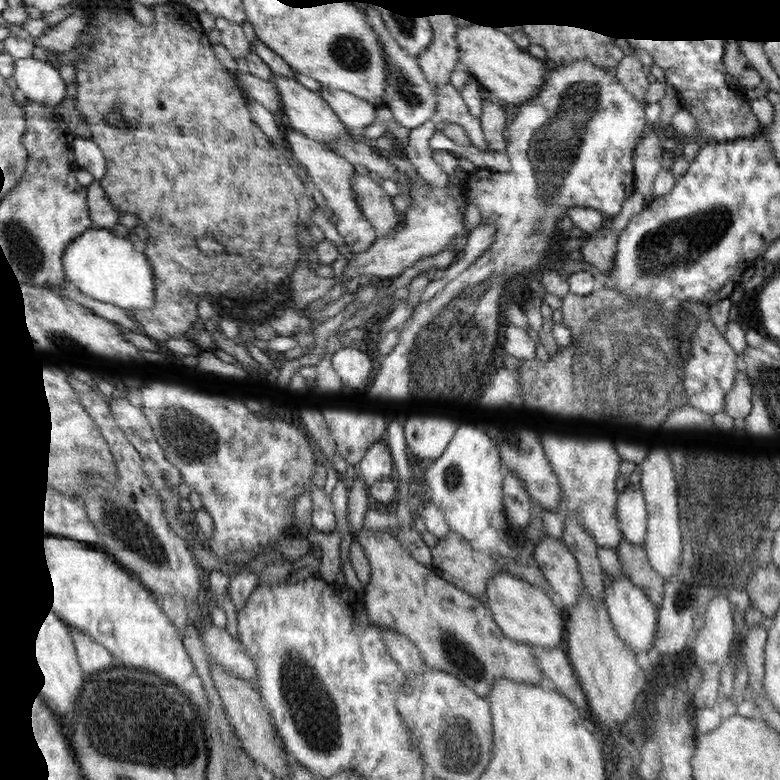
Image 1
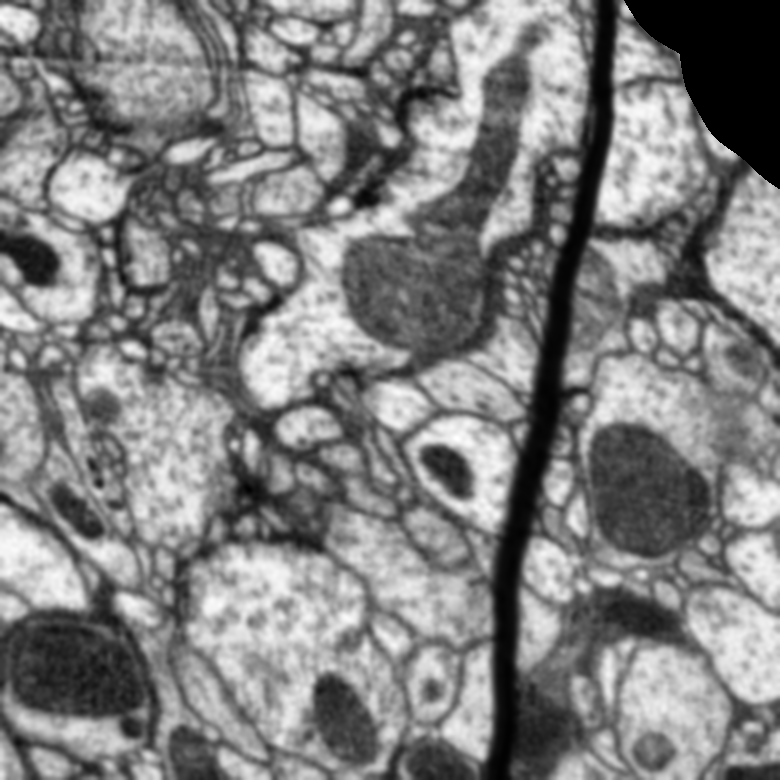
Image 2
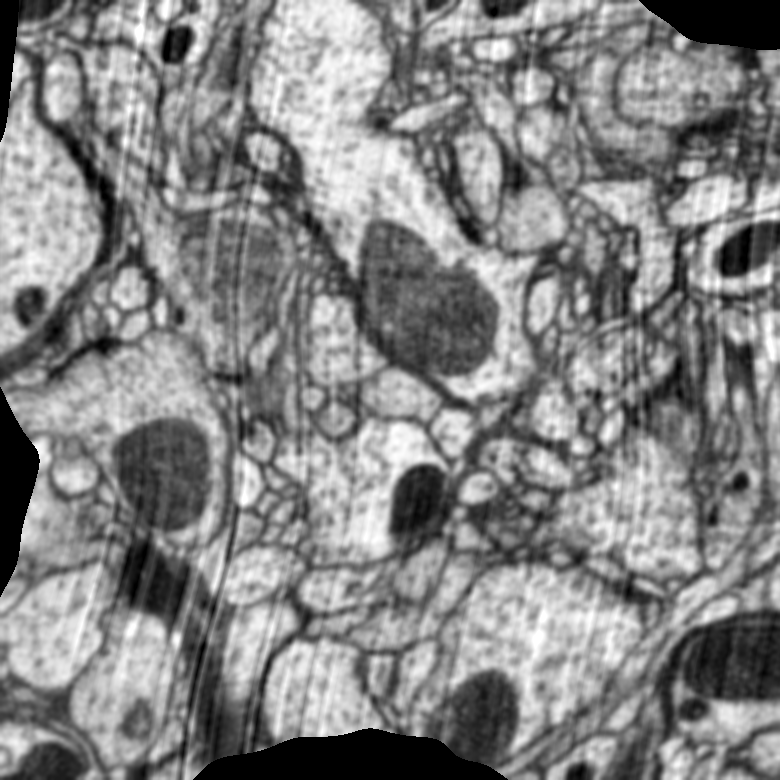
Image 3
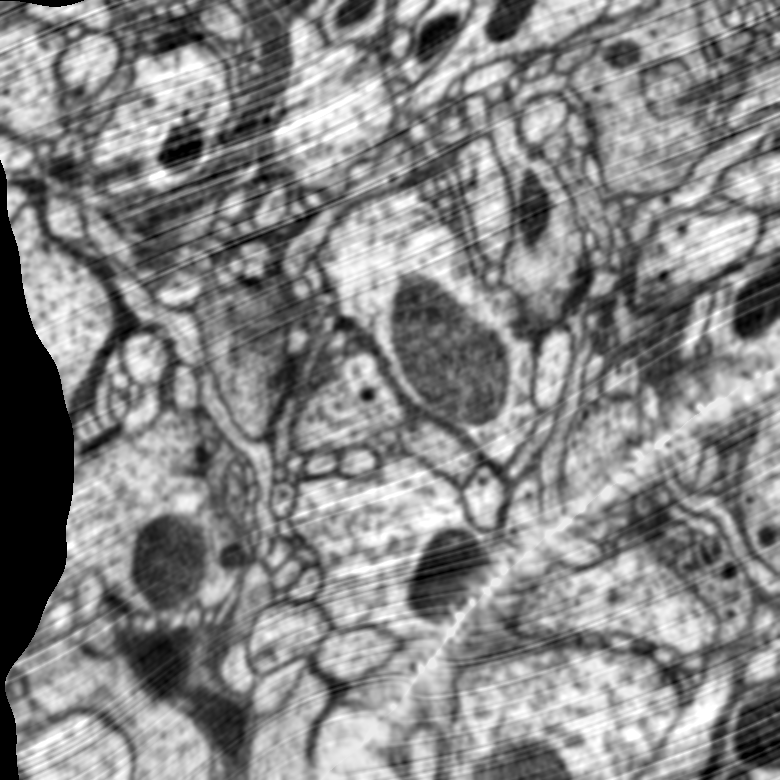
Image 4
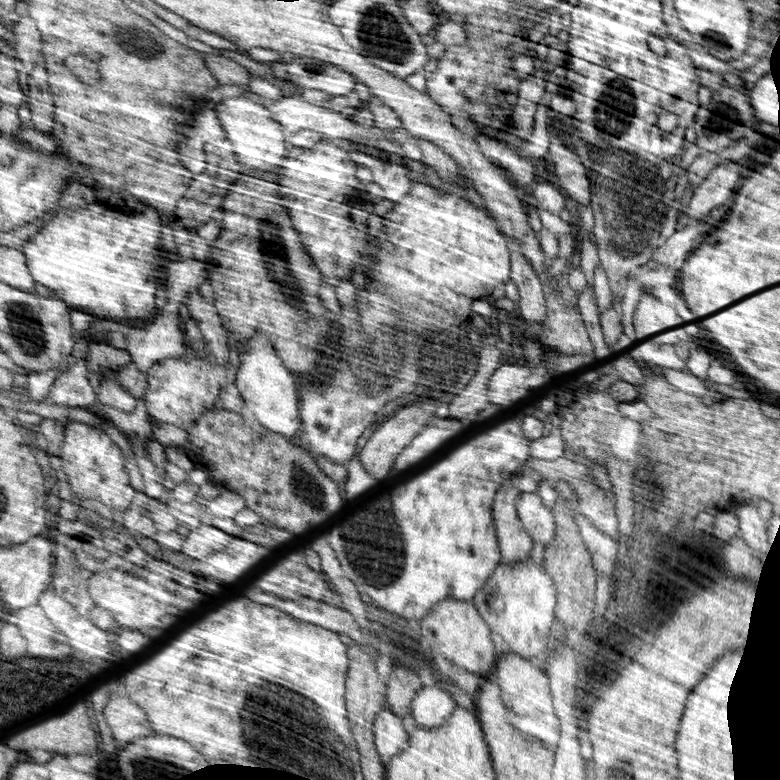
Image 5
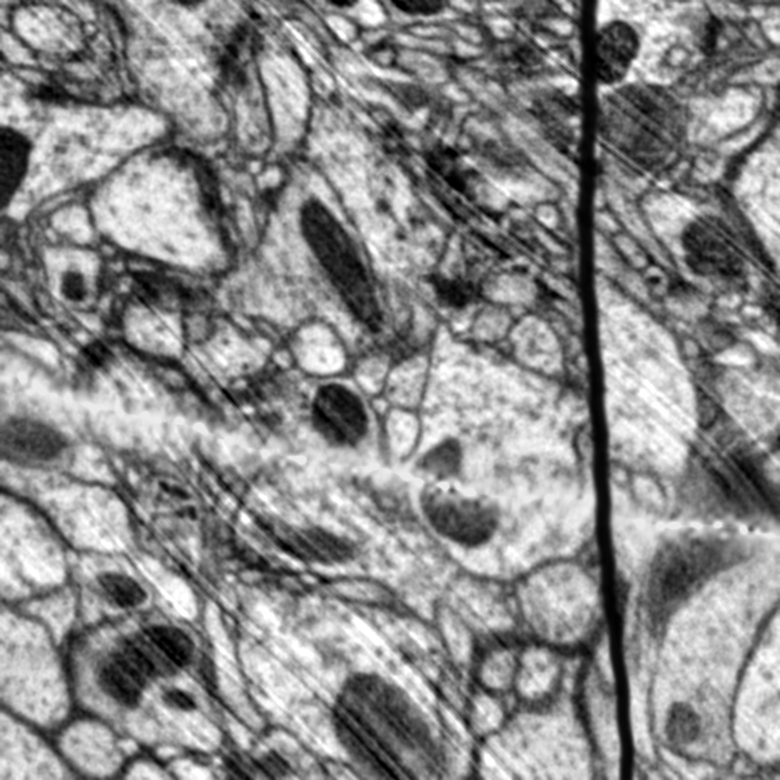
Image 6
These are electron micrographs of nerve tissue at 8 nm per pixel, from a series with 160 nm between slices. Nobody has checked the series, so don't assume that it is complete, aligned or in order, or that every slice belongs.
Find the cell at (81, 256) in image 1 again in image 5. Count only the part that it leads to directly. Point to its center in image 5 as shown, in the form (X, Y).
(98, 261)

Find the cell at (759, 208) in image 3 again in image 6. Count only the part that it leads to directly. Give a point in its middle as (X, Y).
(73, 222)

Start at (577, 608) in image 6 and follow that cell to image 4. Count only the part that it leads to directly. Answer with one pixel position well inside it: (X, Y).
(345, 653)

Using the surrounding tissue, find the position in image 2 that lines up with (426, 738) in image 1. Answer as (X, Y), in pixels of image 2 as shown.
(381, 688)

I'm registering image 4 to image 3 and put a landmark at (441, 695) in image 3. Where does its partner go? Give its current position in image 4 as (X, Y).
(481, 763)

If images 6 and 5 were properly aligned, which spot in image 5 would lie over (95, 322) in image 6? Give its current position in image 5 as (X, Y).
(56, 381)

